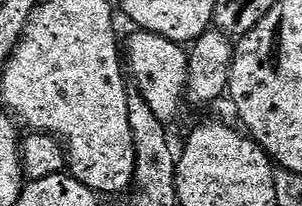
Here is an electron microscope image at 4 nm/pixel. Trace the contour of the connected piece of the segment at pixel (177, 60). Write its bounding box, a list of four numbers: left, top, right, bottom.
[127,31,187,123]

